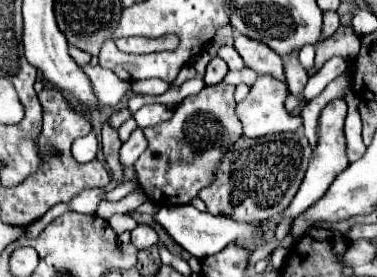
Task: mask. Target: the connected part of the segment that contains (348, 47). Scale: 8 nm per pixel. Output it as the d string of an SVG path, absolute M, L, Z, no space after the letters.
M338 27L338 31L324 39L318 47L318 57L316 57L316 69L320 69L330 57L340 55L344 59L354 59L360 51L360 37L354 33L352 27Z

